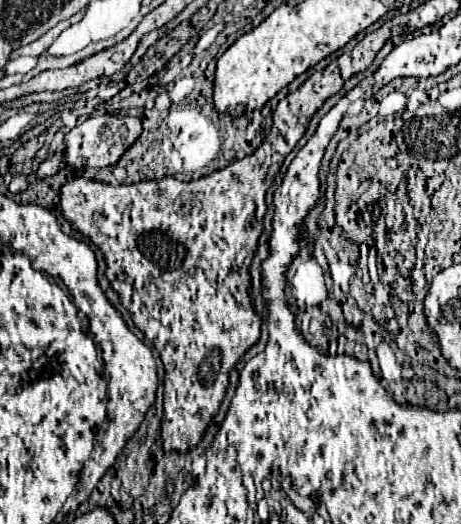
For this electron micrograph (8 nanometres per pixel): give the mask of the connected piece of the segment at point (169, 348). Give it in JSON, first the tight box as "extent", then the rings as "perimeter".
{"extent":[61,22,391,452],"perimeter":[[[385,22],[379,30],[367,34],[351,52],[345,52],[339,58],[335,58],[325,70],[311,74],[295,92],[287,94],[289,98],[285,96],[279,100],[277,108],[273,110],[271,130],[267,132],[263,144],[251,156],[235,160],[223,170],[215,170],[209,176],[191,182],[181,182],[173,176],[165,176],[163,180],[137,182],[131,186],[111,186],[87,178],[75,178],[61,188],[63,218],[71,222],[73,230],[79,230],[103,252],[107,264],[105,276],[111,288],[117,292],[121,304],[129,310],[129,314],[141,310],[175,310],[175,316],[159,316],[159,332],[153,340],[155,348],[163,352],[161,362],[165,364],[165,402],[161,422],[161,440],[165,452],[187,452],[193,448],[193,444],[201,442],[209,422],[217,414],[219,404],[225,396],[229,384],[229,370],[259,340],[261,318],[257,316],[249,300],[249,264],[255,256],[257,240],[263,230],[267,188],[273,184],[273,178],[279,172],[285,156],[305,134],[311,116],[321,108],[323,100],[337,94],[347,78],[361,70],[367,70],[389,38],[391,22]]]}

